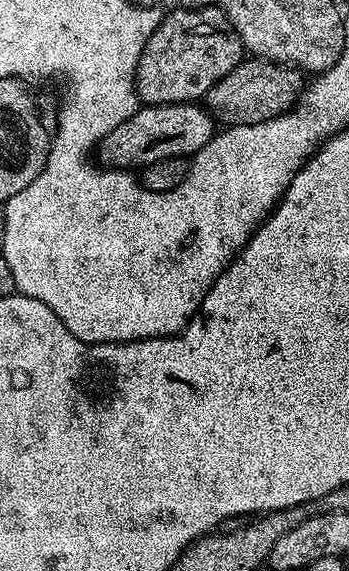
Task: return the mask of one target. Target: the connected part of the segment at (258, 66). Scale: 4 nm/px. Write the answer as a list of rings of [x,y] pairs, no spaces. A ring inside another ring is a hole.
[[[257,57],[243,58],[228,74],[220,77],[212,89],[204,96],[207,108],[223,124],[259,123],[283,115],[297,104],[303,90],[303,72],[289,63],[275,63],[273,59]],[[222,118],[222,119],[221,119]]]

